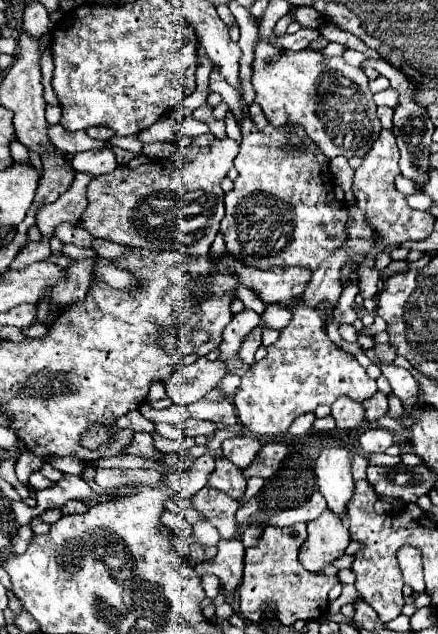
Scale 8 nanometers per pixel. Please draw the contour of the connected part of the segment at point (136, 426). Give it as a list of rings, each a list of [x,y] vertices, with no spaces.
[[[136,409],[136,411],[128,411],[124,417],[120,417],[118,421],[116,421],[116,427],[120,427],[120,429],[130,429],[130,431],[134,431],[134,433],[138,433],[138,431],[146,431],[146,433],[152,433],[154,431],[154,425],[146,419],[146,417],[142,417],[142,413]]]

